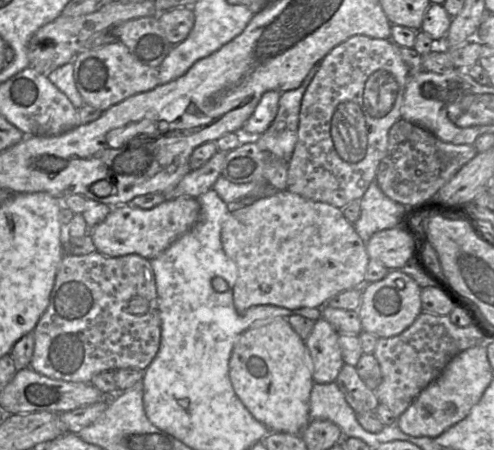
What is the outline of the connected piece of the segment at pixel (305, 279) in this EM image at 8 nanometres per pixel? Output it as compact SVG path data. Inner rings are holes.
M287 189L230 212L221 229L221 242L224 252L238 268L233 294L234 308L238 314L256 305L275 305L287 309L322 308L333 296L371 283L366 282L370 260L366 243L341 209Z

